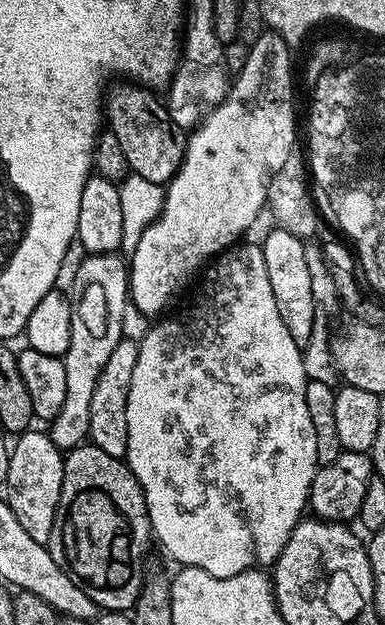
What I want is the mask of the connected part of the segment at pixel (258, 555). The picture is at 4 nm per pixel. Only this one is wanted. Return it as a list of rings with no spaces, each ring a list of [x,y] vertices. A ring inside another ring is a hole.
[[[245,242],[222,251],[204,268],[201,284],[200,279],[196,284],[193,304],[182,315],[162,318],[157,321],[162,323],[154,322],[150,326],[137,344],[139,357],[135,357],[135,373],[131,373],[131,385],[127,389],[127,453],[124,460],[145,494],[152,538],[161,542],[162,549],[177,565],[203,569],[209,577],[235,577],[244,571],[265,569],[277,562],[279,553],[283,553],[283,545],[287,545],[291,533],[306,514],[311,481],[319,466],[315,453],[315,425],[311,425],[311,413],[307,413],[307,374],[302,348],[295,337],[287,333],[287,325],[283,325],[283,317],[279,317],[279,309],[275,309],[275,293],[271,293],[261,243]]]

